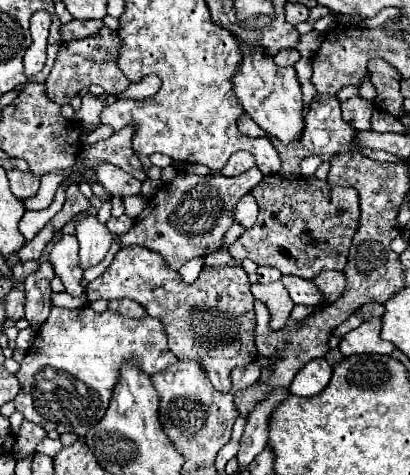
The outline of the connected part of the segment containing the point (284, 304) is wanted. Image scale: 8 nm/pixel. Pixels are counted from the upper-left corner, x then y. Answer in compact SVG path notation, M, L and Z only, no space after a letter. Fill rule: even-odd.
M273 282L273 284L253 284L251 286L251 292L255 298L261 298L263 302L267 302L267 306L271 308L271 322L269 326L271 328L283 328L291 310L293 310L293 302L289 300L289 294L287 290L283 288L281 282Z

